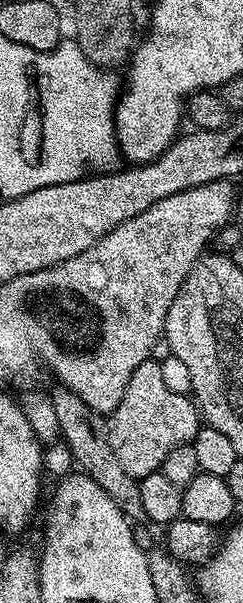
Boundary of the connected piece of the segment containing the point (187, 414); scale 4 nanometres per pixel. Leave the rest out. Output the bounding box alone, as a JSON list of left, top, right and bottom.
[107,359,201,479]

